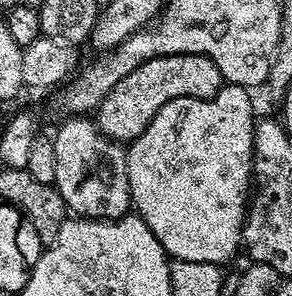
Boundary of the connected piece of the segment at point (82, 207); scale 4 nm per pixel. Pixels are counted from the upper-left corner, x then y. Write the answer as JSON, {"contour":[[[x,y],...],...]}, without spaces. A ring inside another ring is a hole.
{"contour":[[[67,117],[53,131],[57,153],[57,177],[53,186],[61,193],[68,212],[84,219],[122,219],[132,210],[127,152],[122,142],[111,139],[91,117]]]}

